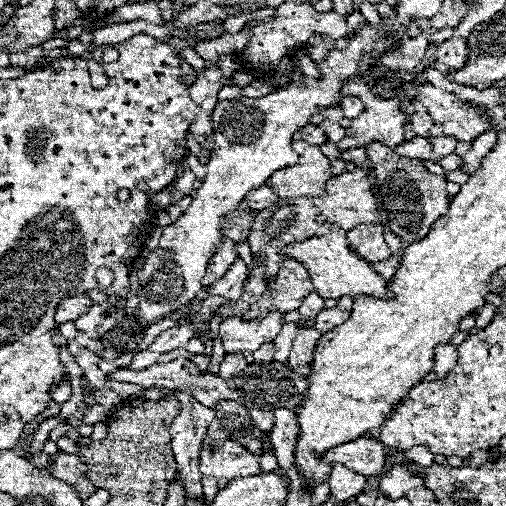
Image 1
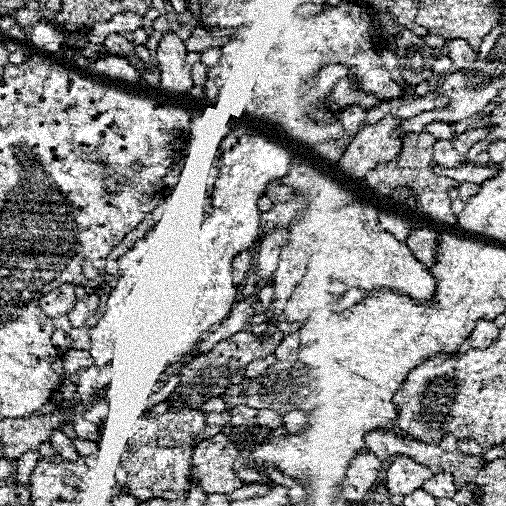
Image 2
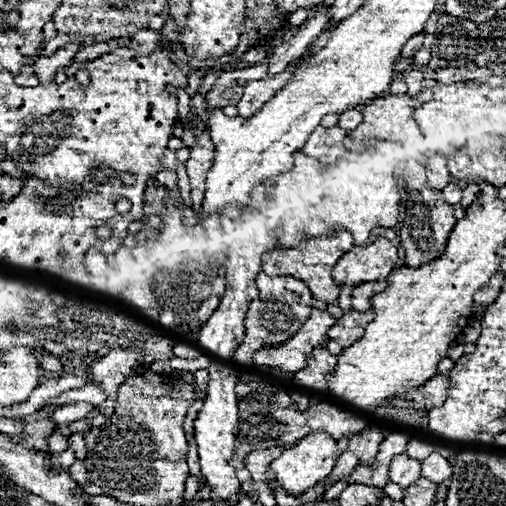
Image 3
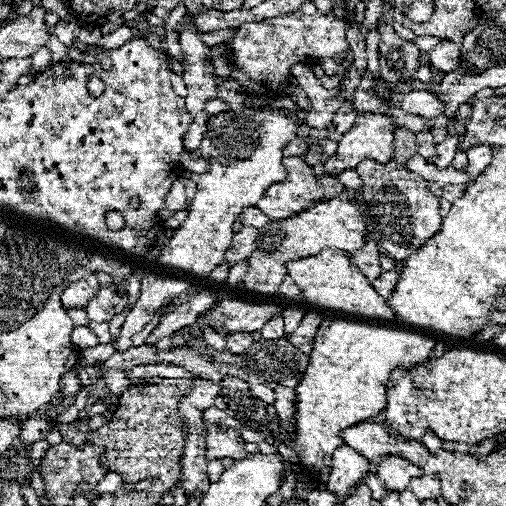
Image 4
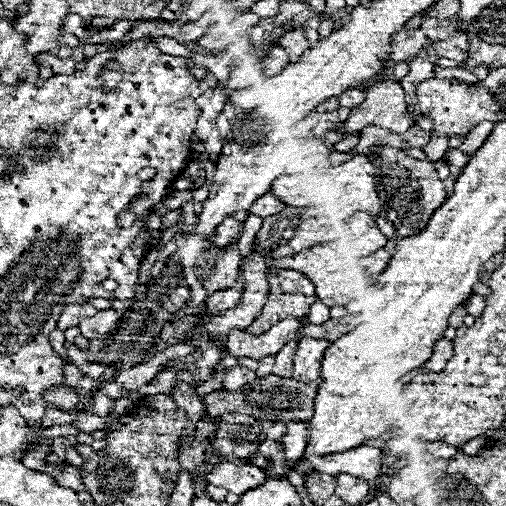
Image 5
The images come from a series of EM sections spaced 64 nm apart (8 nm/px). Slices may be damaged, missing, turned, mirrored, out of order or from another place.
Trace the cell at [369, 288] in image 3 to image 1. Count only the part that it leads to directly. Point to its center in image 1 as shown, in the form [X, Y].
[387, 269]

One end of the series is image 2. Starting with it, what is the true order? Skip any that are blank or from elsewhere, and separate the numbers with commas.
2, 4, 1, 5, 3

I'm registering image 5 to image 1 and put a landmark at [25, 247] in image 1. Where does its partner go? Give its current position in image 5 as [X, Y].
[29, 256]

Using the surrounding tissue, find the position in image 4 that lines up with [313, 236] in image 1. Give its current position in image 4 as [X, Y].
[307, 255]

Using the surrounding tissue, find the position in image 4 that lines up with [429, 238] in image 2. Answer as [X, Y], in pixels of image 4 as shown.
[396, 277]

